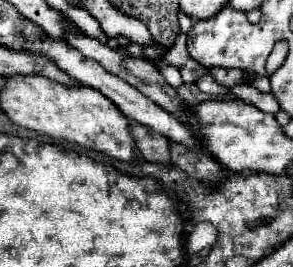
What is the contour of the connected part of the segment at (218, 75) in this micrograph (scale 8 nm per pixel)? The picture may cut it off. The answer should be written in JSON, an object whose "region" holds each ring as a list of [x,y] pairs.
{"region":[[[207,69],[209,75],[213,75],[217,79],[219,85],[223,87],[231,87],[231,85],[237,85],[237,83],[243,83],[245,81],[245,73],[239,71],[239,69]]]}

